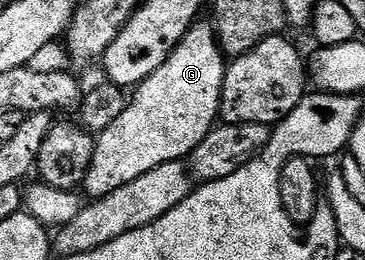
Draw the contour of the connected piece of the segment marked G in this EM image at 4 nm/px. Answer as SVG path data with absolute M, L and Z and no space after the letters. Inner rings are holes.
M194 23L189 33L175 46L167 62L155 70L155 74L132 89L131 99L126 103L123 114L119 114L119 118L115 118L107 130L96 133L91 166L83 185L85 196L106 196L119 190L119 186L127 186L127 182L135 182L135 178L143 178L143 174L147 174L147 170L155 170L155 166L176 160L184 161L192 156L195 146L199 146L199 142L203 142L203 138L207 138L207 134L218 123L227 60L217 42L217 35L213 33L212 23L201 23Z

